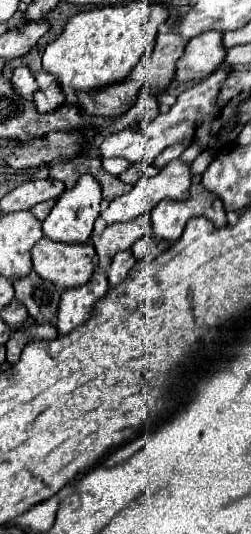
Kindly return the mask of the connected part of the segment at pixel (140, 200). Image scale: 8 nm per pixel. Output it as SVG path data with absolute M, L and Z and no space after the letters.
M180 157L178 159L172 159L158 175L154 177L142 177L130 193L124 193L116 199L112 199L106 209L102 211L102 217L108 223L120 223L120 221L132 221L136 219L138 215L150 211L152 207L156 207L164 197L166 199L178 199L178 201L184 201L188 199L188 189L190 189L190 165L184 163Z

